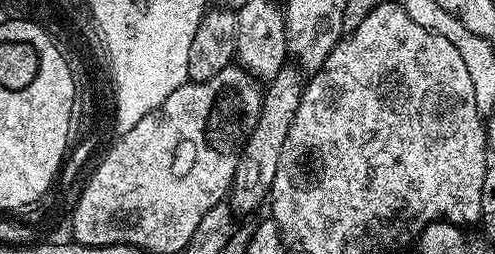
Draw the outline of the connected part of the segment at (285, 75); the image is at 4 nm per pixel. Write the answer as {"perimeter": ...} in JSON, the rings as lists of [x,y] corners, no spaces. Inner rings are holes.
{"perimeter":[[[296,67],[281,69],[279,75],[275,75],[275,79],[264,86],[259,119],[249,133],[247,143],[241,147],[239,167],[235,167],[235,179],[227,194],[228,204],[232,205],[234,214],[253,213],[261,204],[266,204],[275,183],[275,167],[279,167],[279,151],[283,151],[283,139],[287,139],[295,111],[299,111],[302,88],[303,74]]]}

